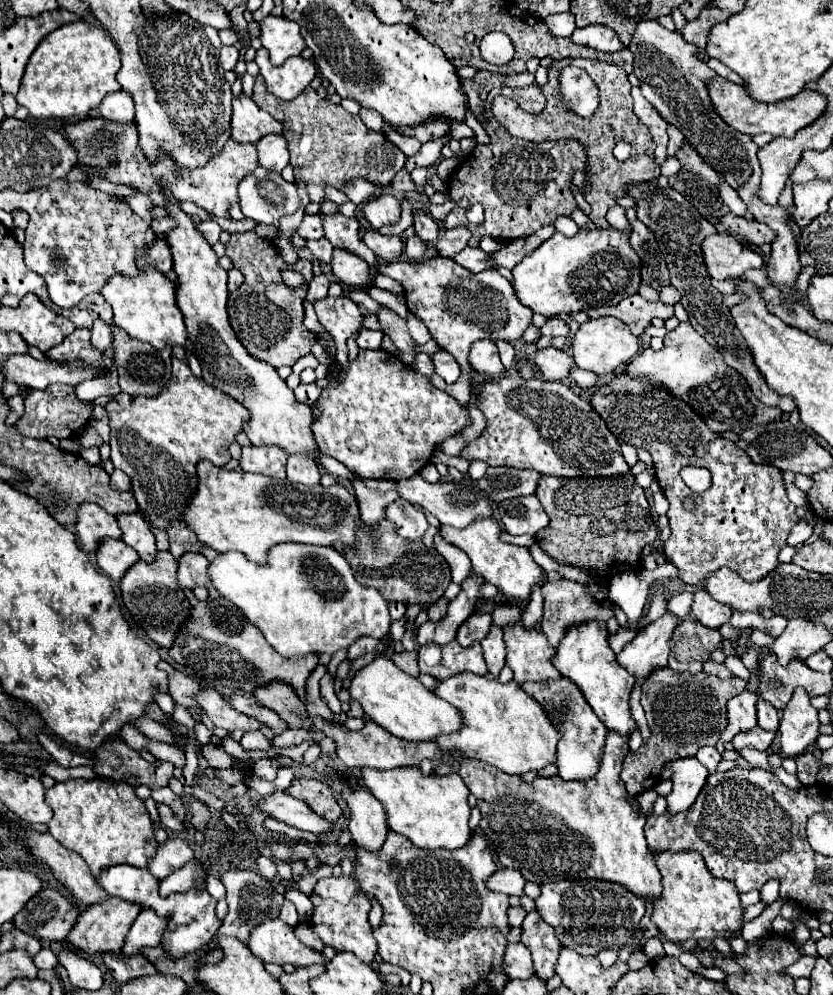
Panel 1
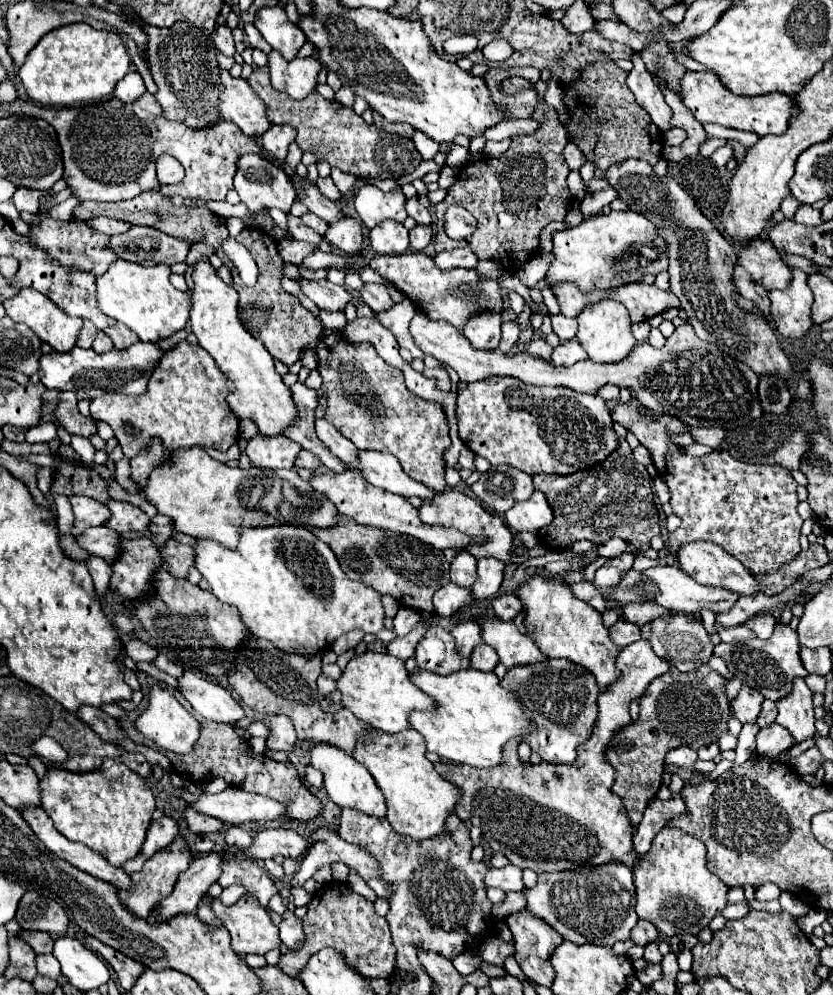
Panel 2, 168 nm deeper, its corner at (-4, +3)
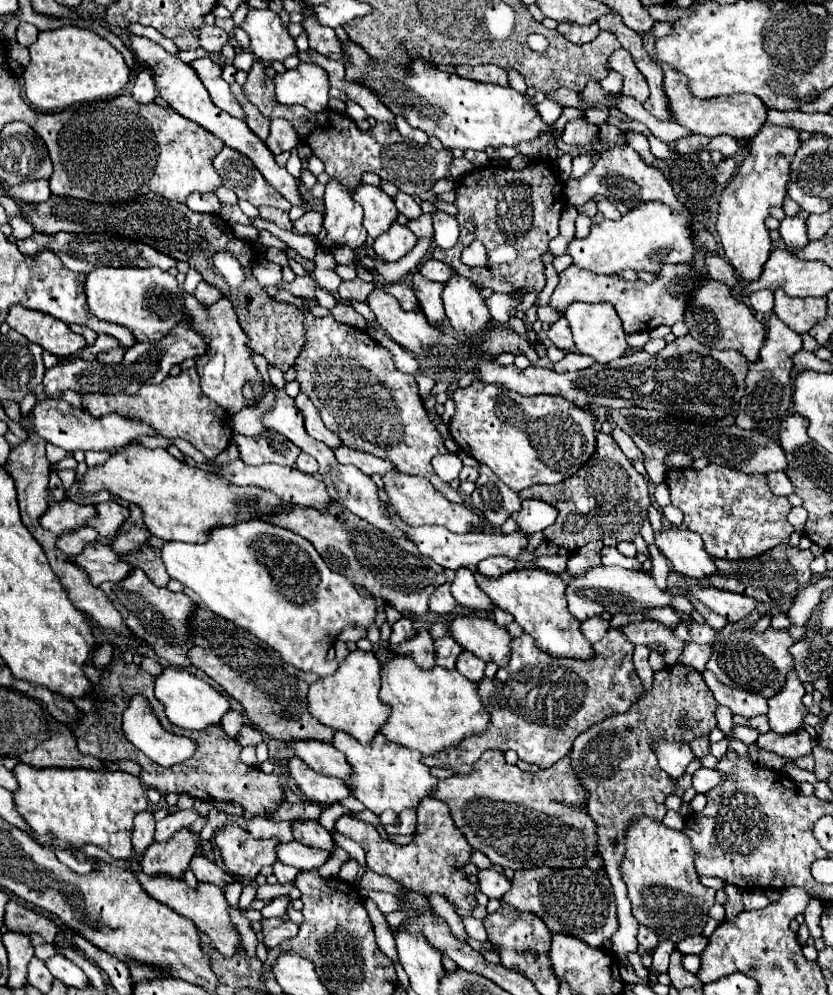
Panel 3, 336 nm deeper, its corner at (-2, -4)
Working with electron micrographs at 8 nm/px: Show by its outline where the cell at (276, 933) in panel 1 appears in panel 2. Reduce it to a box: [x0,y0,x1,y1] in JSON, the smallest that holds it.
[212,894,280,954]

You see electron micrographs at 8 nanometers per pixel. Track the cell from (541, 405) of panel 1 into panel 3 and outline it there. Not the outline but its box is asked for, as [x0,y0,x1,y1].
[450,381,594,491]

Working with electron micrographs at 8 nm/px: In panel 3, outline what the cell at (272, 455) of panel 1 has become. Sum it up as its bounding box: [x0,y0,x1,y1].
[232,431,300,467]

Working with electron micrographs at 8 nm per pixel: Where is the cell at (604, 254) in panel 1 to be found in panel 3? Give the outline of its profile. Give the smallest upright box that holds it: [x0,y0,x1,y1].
[568,201,710,275]

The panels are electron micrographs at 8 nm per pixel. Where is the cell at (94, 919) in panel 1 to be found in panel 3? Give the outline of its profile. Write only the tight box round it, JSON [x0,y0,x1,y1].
[142,827,200,879]

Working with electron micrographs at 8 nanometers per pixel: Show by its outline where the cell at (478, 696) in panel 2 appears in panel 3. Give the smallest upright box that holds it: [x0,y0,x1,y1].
[378,655,488,755]

